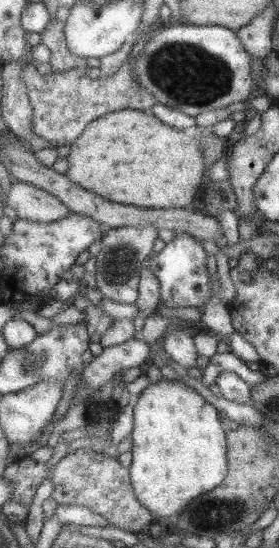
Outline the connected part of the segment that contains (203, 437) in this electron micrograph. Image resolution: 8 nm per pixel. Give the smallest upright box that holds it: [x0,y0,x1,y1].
[129,377,227,521]

